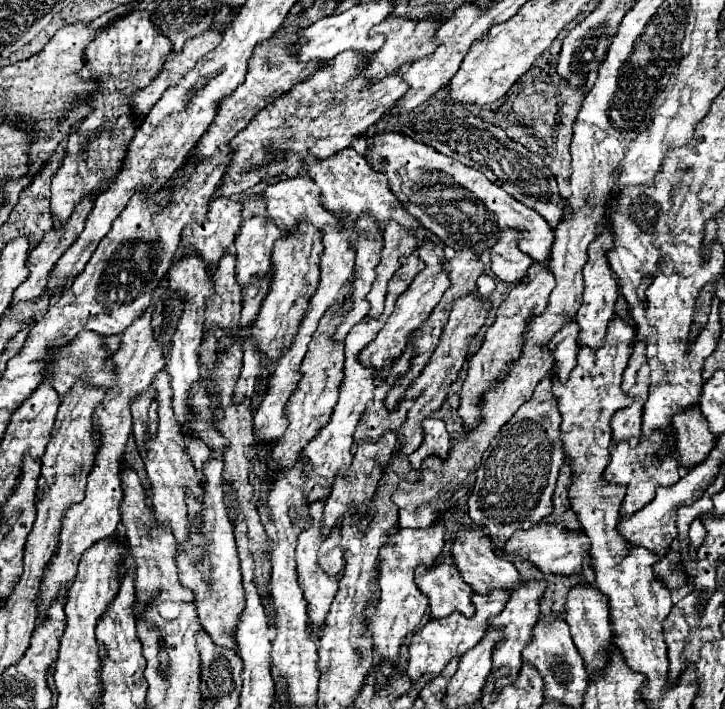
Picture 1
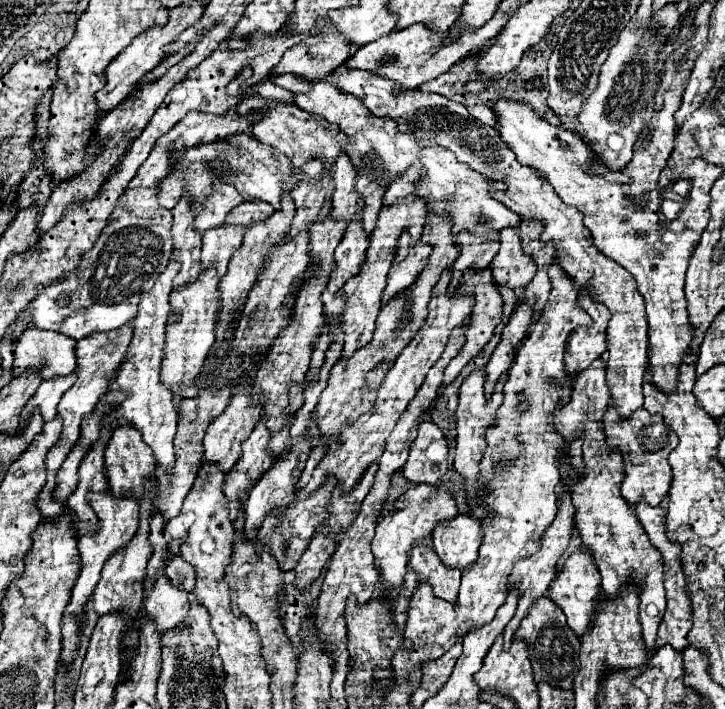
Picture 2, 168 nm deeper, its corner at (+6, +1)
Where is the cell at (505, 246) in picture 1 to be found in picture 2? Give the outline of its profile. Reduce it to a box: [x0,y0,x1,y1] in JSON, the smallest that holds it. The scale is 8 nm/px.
[490,227,536,289]

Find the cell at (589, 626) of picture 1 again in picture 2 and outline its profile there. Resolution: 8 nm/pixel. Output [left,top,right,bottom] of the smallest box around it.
[550,549,602,637]

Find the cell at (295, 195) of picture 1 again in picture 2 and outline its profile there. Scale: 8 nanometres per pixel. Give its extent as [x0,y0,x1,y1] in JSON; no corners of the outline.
[226,133,296,211]

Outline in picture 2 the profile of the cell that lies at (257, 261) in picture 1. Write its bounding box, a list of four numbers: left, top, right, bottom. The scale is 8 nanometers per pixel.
[226,201,272,227]

